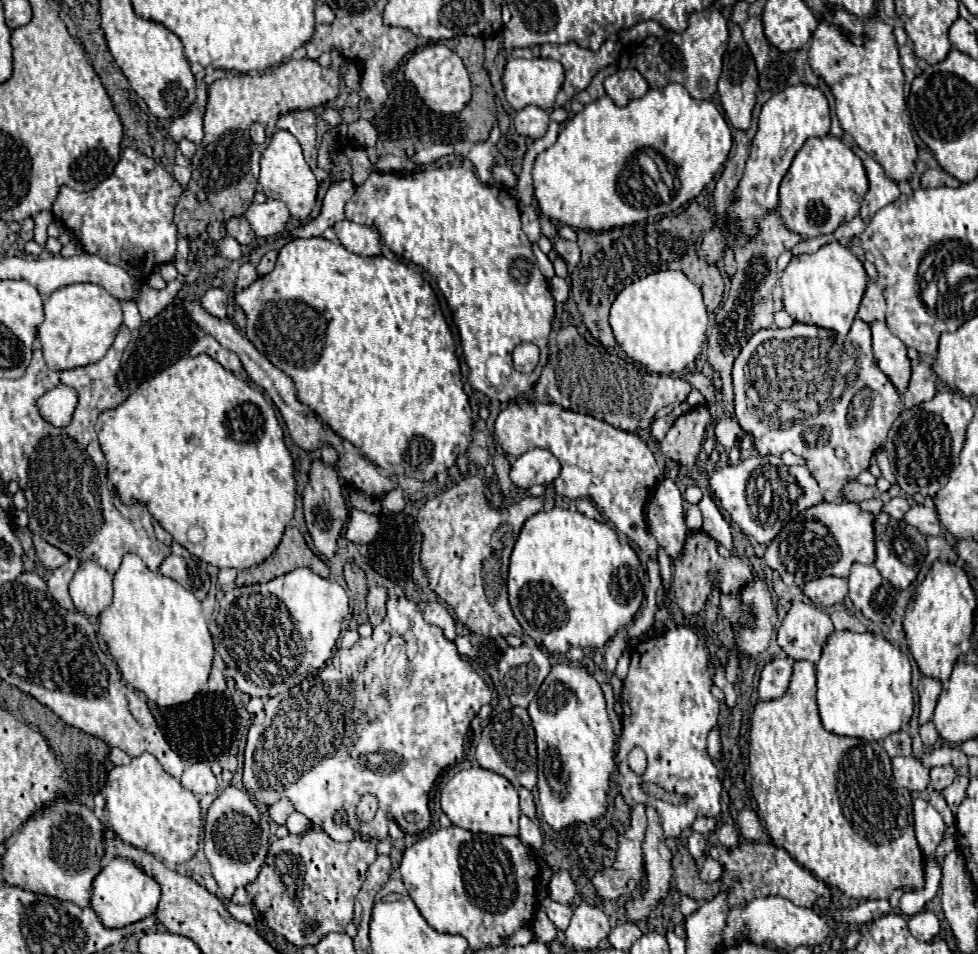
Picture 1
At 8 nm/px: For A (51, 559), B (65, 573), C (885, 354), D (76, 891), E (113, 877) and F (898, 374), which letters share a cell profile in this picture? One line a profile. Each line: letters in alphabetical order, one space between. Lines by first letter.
A
B
C F
D
E

